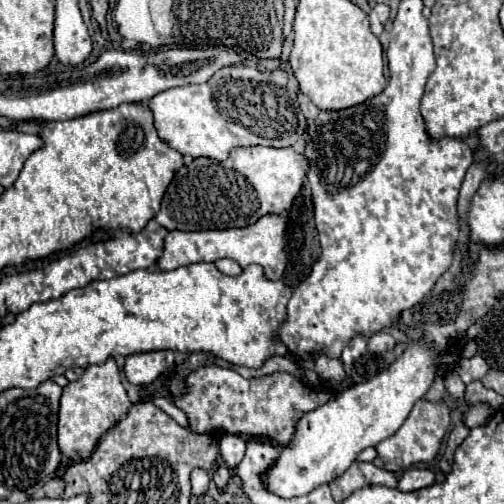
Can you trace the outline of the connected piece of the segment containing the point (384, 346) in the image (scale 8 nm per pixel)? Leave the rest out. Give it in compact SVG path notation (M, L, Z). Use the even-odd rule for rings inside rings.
M374 333L370 339L368 339L368 349L372 353L384 353L388 349L392 349L396 345L394 337L388 335L388 333Z

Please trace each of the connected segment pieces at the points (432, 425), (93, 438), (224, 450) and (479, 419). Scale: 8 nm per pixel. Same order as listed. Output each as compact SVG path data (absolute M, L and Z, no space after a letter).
M420 399L414 405L412 413L408 415L406 423L392 437L388 437L386 441L376 445L378 457L384 461L384 469L388 469L392 473L398 473L398 471L406 471L414 463L434 461L438 451L440 451L442 439L448 433L448 427L450 427L450 407L444 401L432 403L432 401Z
M110 357L102 365L90 365L86 367L86 373L64 387L62 399L60 399L60 417L58 417L58 445L62 455L66 455L72 461L86 459L98 439L114 427L124 413L130 409L130 399L126 395L126 389L122 385L122 375L116 367L114 357Z
M224 435L220 439L220 455L226 463L228 469L234 469L240 465L240 461L244 459L246 453L246 441L238 435Z
M476 403L474 407L470 407L464 415L464 423L468 425L468 429L474 429L476 425L484 425L490 417L492 417L492 407L488 403Z

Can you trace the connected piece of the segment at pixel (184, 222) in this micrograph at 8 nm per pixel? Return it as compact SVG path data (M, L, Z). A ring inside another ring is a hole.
M292 147L234 149L222 163L212 163L212 159L206 157L192 159L174 175L154 219L168 231L244 227L256 223L266 213L288 211L292 201L300 195L306 173L308 159Z

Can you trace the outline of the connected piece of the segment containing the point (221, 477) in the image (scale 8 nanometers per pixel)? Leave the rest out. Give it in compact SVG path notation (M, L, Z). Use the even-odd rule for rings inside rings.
M222 465L222 467L216 467L214 473L212 473L212 479L214 479L218 491L224 493L226 487L228 487L228 481L230 481L230 471L228 471L224 465Z

